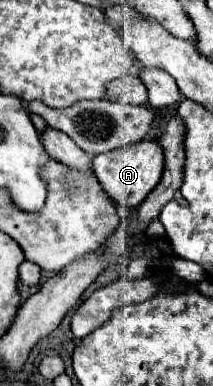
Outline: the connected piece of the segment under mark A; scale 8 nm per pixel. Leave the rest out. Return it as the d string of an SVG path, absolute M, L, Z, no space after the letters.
M145 138L133 146L117 148L107 154L97 154L93 158L93 172L103 190L109 196L113 196L117 204L127 208L139 206L145 200L145 196L159 184L163 166L165 166L165 156L161 152L161 144L157 144L157 138Z

